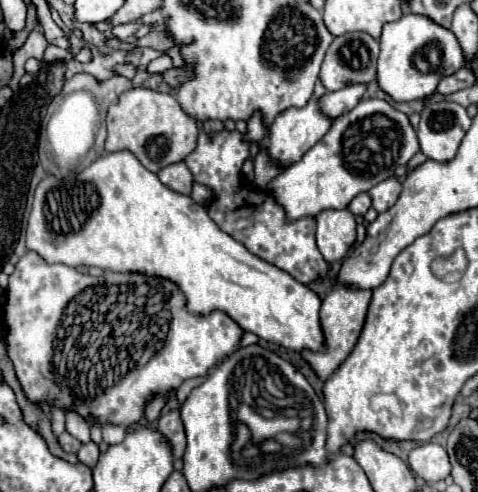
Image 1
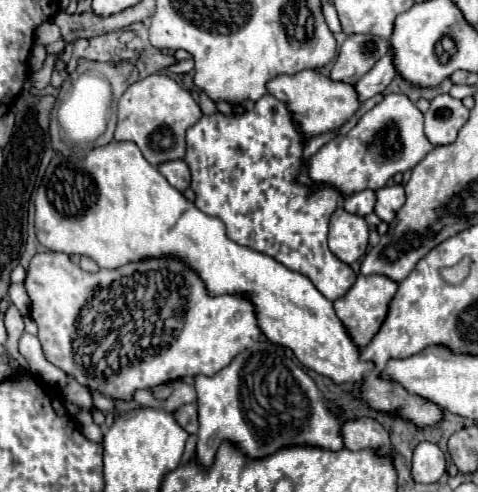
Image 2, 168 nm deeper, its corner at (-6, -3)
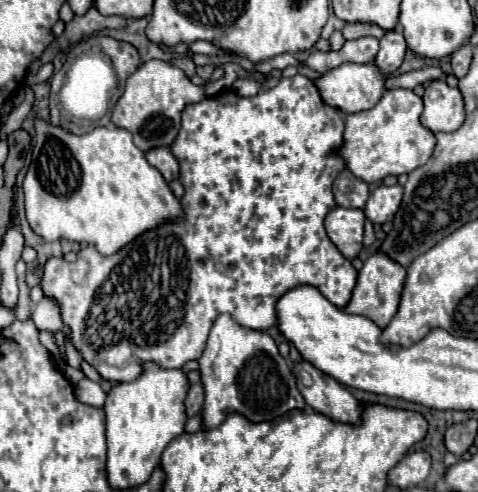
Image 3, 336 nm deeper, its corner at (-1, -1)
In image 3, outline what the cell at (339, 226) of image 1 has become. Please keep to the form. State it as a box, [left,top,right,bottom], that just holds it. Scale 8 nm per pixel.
[326,206,364,258]

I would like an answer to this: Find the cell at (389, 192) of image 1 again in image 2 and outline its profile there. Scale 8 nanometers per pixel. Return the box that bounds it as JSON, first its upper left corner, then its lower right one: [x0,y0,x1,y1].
[375,184,405,222]

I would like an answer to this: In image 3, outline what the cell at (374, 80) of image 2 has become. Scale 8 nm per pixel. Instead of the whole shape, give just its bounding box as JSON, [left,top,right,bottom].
[376,30,406,76]

